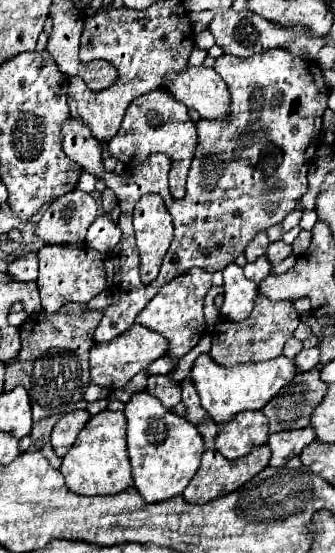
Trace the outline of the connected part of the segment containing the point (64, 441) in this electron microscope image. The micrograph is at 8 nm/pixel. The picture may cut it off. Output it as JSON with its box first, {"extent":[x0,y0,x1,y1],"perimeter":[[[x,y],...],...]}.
{"extent":[52,410,90,456],"perimeter":[[[74,410],[70,414],[64,414],[56,426],[52,428],[52,448],[58,456],[64,456],[68,448],[74,444],[78,432],[84,428],[88,422],[90,414],[86,410]]]}

